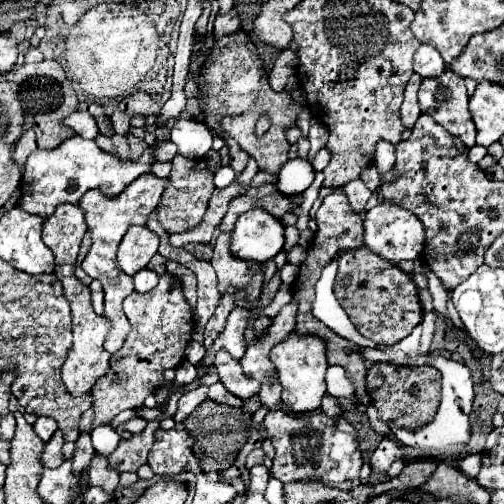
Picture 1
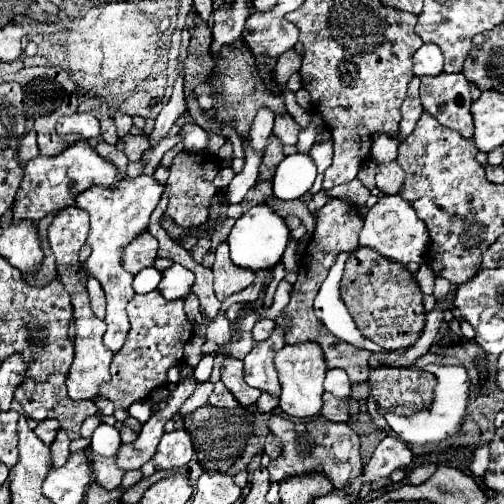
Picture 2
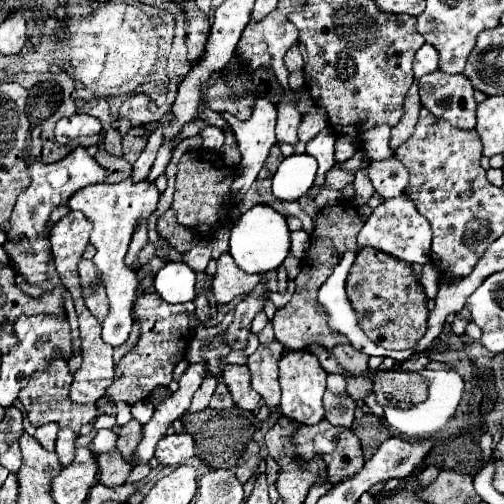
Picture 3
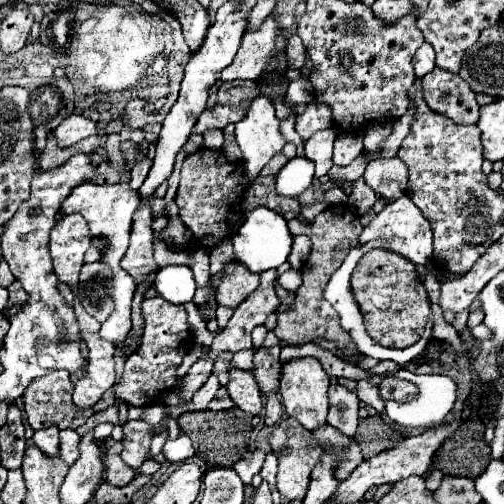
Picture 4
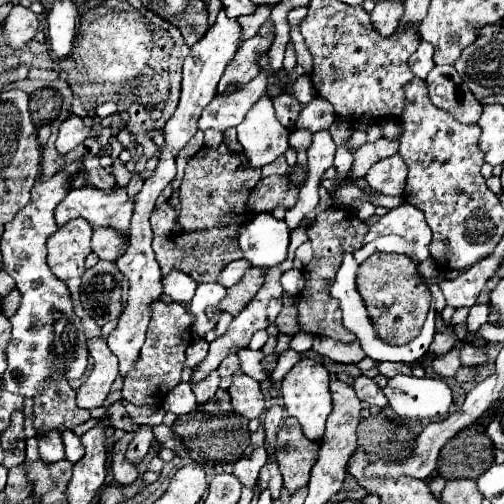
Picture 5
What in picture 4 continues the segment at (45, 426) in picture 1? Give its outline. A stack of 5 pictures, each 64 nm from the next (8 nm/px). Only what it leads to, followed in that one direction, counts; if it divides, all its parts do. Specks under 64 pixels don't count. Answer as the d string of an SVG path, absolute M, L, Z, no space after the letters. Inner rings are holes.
M56 426L38 430L38 432L32 436L32 440L34 440L34 444L36 444L42 452L46 452L46 454L50 454L50 456L58 454L58 428L56 428Z

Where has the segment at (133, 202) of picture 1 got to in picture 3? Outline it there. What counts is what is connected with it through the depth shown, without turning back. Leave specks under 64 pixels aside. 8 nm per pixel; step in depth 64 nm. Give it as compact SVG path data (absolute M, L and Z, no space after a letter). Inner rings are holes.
M126 178L118 184L92 184L82 188L72 196L70 210L80 210L84 216L92 222L92 234L90 244L96 248L96 254L92 258L92 264L98 268L100 278L106 286L106 294L110 300L110 312L106 320L102 322L102 340L112 346L122 346L132 330L132 302L138 286L136 272L130 270L124 264L128 244L132 240L132 232L136 230L136 224L150 218L150 214L156 210L160 198L160 190L150 180L134 182L132 178Z

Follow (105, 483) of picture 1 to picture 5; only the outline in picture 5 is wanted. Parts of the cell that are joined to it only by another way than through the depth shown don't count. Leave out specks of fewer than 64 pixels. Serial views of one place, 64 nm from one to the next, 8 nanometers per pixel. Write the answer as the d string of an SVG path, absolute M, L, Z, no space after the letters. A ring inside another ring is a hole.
M126 434L122 440L118 440L112 448L112 464L110 464L110 470L112 470L112 478L116 484L120 486L128 486L132 484L136 478L138 478L138 470L136 466L132 466L130 462L126 462L124 458L124 452L126 452L126 446L130 442L130 434Z

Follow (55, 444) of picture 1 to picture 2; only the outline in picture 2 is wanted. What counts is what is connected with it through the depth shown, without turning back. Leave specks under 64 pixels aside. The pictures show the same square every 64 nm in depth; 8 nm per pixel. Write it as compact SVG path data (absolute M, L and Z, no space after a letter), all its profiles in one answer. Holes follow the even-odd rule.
M58 430L56 440L50 444L52 468L60 468L60 466L62 466L62 464L68 460L68 456L70 456L68 446L70 446L70 438L66 436L66 432L64 432L64 430Z

